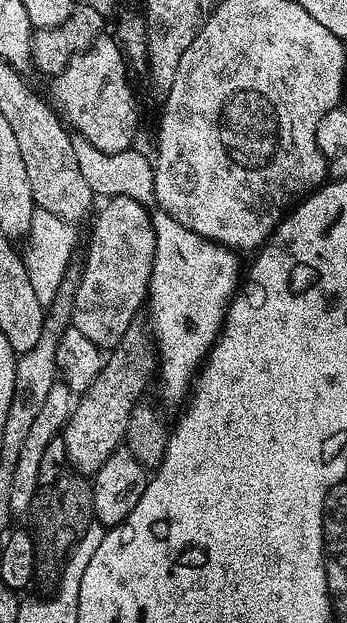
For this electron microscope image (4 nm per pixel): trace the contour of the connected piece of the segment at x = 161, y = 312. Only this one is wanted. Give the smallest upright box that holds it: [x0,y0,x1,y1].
[146,210,242,404]

